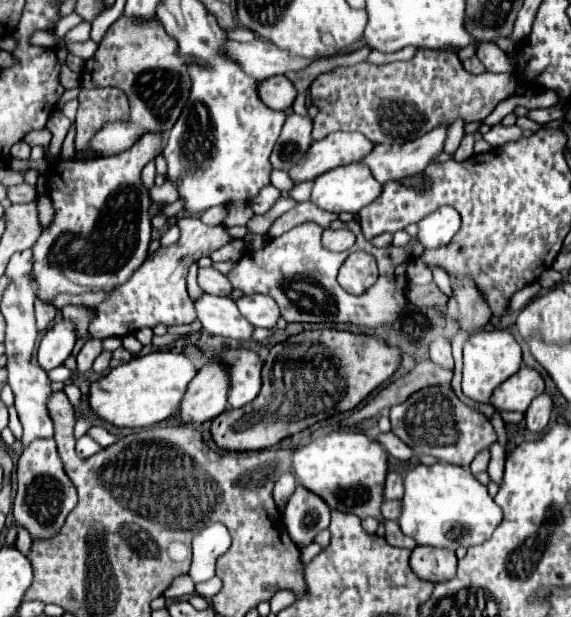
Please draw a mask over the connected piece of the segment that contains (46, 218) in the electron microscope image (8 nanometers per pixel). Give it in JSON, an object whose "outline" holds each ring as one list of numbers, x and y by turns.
{"outline":[[48,195,42,196,38,201,38,216,40,216,40,226,46,228,52,222,55,210]]}

